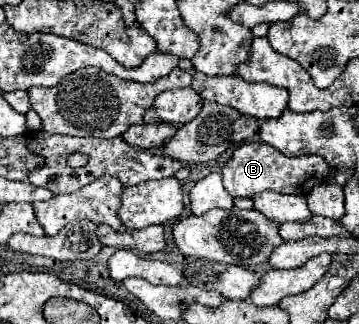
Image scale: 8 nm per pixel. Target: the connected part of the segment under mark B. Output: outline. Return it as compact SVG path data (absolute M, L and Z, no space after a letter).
M240 144L234 150L232 160L222 168L222 180L224 188L232 198L252 198L258 192L272 190L278 194L302 194L306 196L312 188L318 184L324 184L328 178L330 166L324 158L308 154L308 156L296 156L288 158L274 150L268 144Z

